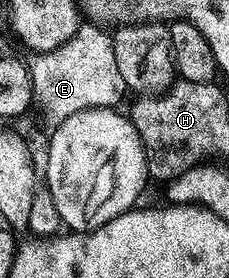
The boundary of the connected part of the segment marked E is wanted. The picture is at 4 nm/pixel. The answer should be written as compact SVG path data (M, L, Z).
M78 25L76 33L67 41L30 61L37 109L50 129L61 126L63 120L75 112L116 107L117 101L127 94L125 81L119 74L119 64L115 62L112 37L108 33L105 35L100 25L89 25L93 26Z

